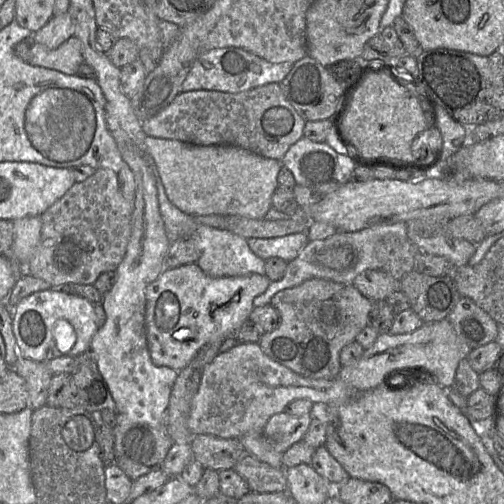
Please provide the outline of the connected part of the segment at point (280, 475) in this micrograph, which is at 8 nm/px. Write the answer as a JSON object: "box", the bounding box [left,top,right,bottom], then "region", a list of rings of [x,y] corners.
{"box":[232,455,287,492],"region":[[[246,455],[232,469],[246,480],[251,492],[287,491],[285,468],[274,468],[251,455]]]}

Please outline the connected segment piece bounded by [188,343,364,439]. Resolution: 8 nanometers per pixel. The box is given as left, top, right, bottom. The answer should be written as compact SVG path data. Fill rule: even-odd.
M239 343L225 352L220 352L201 373L198 390L191 401L188 420L190 432L196 436L210 434L221 438L240 439L246 434L261 432L267 421L296 400L309 400L313 405L343 405L364 391L338 379L324 380L303 377L282 364L269 358L258 343Z

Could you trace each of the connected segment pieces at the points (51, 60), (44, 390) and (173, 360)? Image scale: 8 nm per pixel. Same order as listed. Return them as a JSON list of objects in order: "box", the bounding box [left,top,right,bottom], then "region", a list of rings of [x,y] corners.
[{"box":[30,35,83,75],"region":[[[74,35],[55,49],[48,49],[36,42],[30,43],[30,65],[75,75],[83,62],[82,43]]]},{"box":[13,357,53,410],"region":[[[20,357],[13,370],[26,381],[28,388],[28,408],[35,410],[46,405],[53,373],[45,362]]]},{"box":[145,263,271,371],"region":[[[196,263],[162,271],[159,277],[146,288],[145,325],[148,348],[152,362],[180,371],[206,344],[223,342],[235,338],[239,328],[249,319],[253,300],[264,293],[271,280],[267,275],[249,274],[243,276],[211,277]]]}]

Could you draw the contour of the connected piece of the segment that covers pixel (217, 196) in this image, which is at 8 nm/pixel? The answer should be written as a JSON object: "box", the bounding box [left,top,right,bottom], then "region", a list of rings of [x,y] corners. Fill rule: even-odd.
{"box":[144,136,281,219],"region":[[[150,136],[145,137],[144,148],[156,164],[169,200],[181,211],[190,215],[237,215],[252,219],[272,215],[272,196],[278,187],[281,161],[236,146],[199,146]]]}

